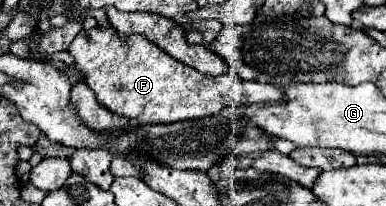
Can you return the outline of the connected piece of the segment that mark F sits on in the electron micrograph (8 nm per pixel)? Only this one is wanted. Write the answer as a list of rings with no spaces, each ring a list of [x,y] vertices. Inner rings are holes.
[[[114,28],[82,30],[72,42],[70,54],[76,60],[74,68],[86,76],[86,84],[96,92],[98,102],[114,114],[138,120],[140,124],[172,124],[212,116],[228,106],[284,98],[284,90],[270,84],[246,82],[232,70],[222,76],[200,74],[194,68],[172,60],[144,36],[120,36]]]

